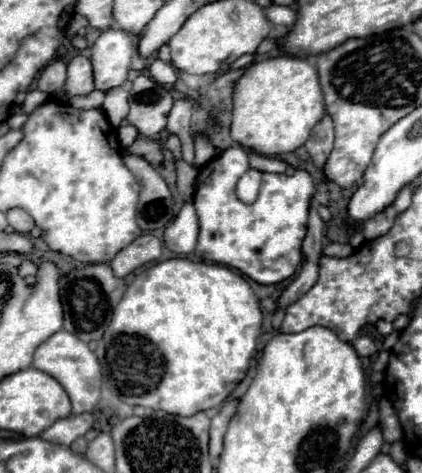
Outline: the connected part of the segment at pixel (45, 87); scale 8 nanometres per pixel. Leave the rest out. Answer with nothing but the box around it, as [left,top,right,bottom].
[36,58,66,92]

